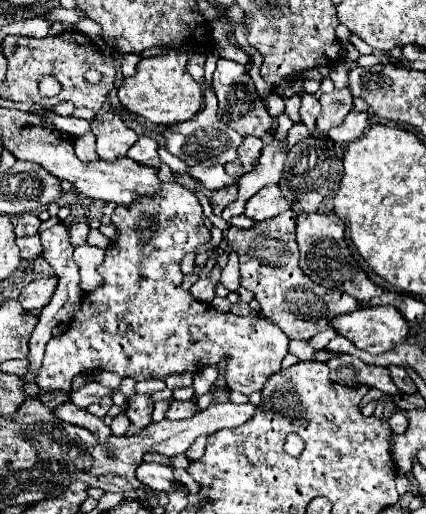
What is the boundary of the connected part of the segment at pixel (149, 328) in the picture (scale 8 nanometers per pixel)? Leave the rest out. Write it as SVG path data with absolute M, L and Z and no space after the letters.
M161 182L155 196L139 200L139 204L117 206L111 220L117 228L117 240L105 250L105 258L99 268L103 286L85 294L81 310L75 314L69 330L63 336L49 340L43 366L39 370L39 388L43 388L43 392L71 392L73 376L89 370L109 370L121 378L129 376L133 380L165 380L169 374L193 374L225 360L225 380L229 390L237 390L245 396L255 390L263 390L267 378L281 370L281 360L287 354L289 340L283 336L283 330L261 314L235 316L217 312L211 304L199 302L189 292L181 290L181 258L187 252L197 250L201 244L207 244L211 238L203 224L203 208L197 196L175 182Z

